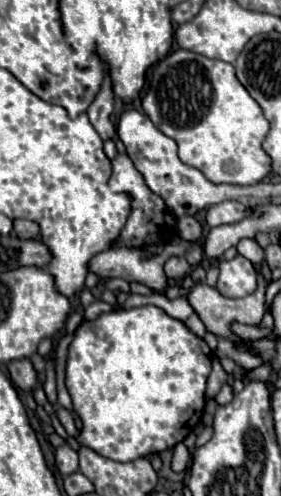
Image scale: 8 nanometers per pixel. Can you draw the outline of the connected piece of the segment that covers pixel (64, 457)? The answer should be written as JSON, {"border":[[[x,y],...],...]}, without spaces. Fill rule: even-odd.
{"border":[[[67,443],[61,445],[55,453],[55,461],[57,461],[57,469],[63,473],[63,475],[71,475],[71,473],[77,473],[79,469],[79,459],[77,459],[77,451],[73,451]]]}

